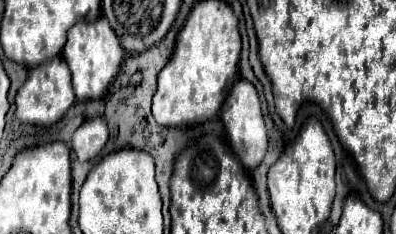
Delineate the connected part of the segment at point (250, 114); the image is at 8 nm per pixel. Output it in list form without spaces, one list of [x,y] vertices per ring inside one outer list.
[[[245,79],[235,81],[235,85],[231,87],[231,91],[229,91],[229,95],[227,95],[225,103],[223,103],[221,121],[223,121],[225,131],[229,135],[231,149],[235,151],[235,155],[239,157],[239,161],[247,169],[257,167],[263,161],[265,151],[267,151],[267,129],[265,129],[265,123],[263,123],[261,101],[259,101],[257,89],[249,81],[245,81]]]

